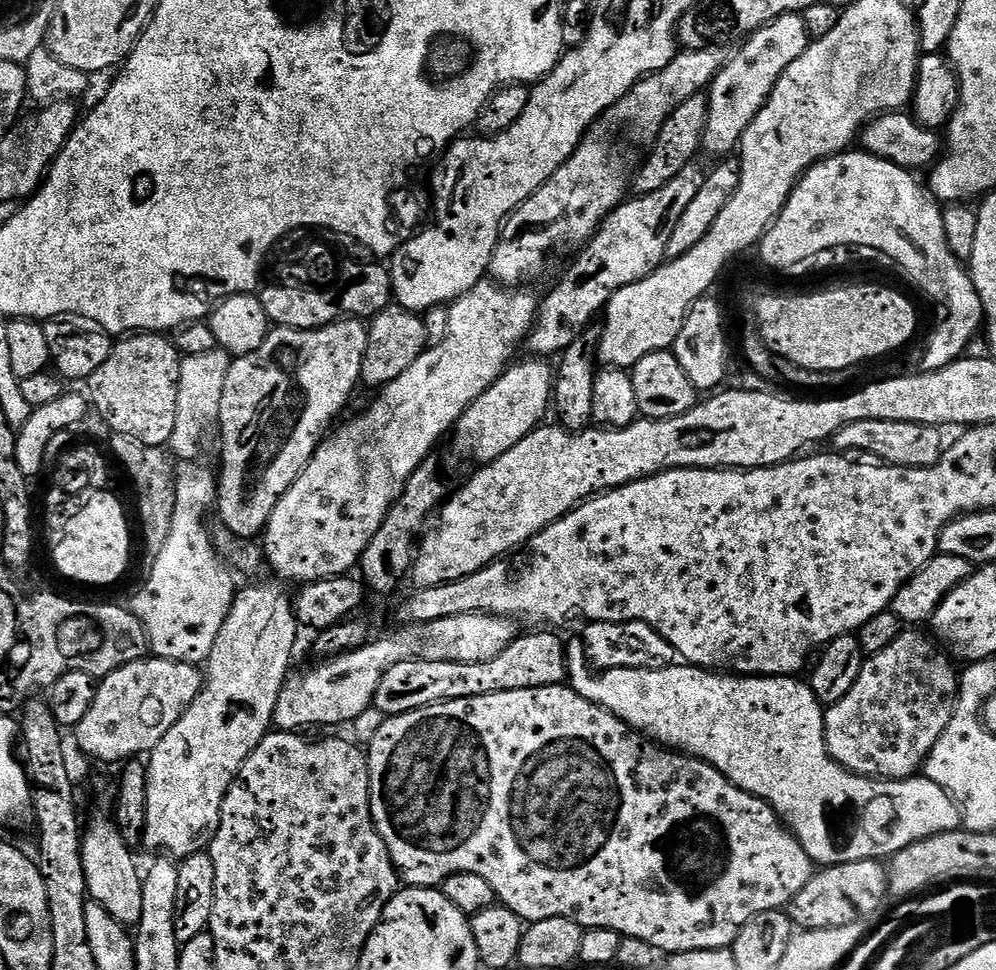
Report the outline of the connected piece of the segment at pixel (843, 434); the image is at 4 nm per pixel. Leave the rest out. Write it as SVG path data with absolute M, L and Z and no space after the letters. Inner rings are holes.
M863 420L850 422L842 430L838 430L832 437L831 447L840 454L856 454L852 452L869 452L869 457L885 464L895 464L897 468L929 468L942 458L946 447L946 439L939 427L935 424L919 424L918 422L890 422L889 420Z

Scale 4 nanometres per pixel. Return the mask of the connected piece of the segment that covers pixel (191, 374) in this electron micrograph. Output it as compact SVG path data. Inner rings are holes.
M221 348L210 354L190 354L180 361L178 370L178 418L174 418L174 434L170 434L167 451L177 461L200 460L204 435L217 427L222 410L222 393L226 390L226 374L230 374L233 357Z

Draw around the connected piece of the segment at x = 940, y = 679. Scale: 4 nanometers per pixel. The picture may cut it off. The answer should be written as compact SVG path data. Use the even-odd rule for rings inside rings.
M905 630L897 640L890 642L890 646L886 646L886 650L871 653L864 661L862 674L858 674L858 682L854 682L854 686L850 686L850 696L842 698L825 711L824 737L828 753L841 766L851 772L856 772L859 776L871 776L878 780L907 780L908 777L917 775L923 769L930 750L934 750L934 742L938 742L938 738L942 738L942 730L946 730L946 726L950 726L950 718L956 709L956 695L960 693L960 677L958 668L955 668L957 665L931 639L929 640L920 633L920 630ZM859 692L888 692L888 696L859 696Z

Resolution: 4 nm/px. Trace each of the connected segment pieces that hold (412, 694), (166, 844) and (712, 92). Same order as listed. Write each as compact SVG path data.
M532 632L516 637L498 658L490 658L490 662L430 662L429 660L407 660L398 662L398 666L390 666L386 674L382 674L382 682L378 682L374 706L382 710L385 717L406 714L410 710L418 710L422 706L441 704L447 700L458 698L478 698L482 694L498 694L506 690L526 690L564 684L568 680L568 649L565 641L559 640L552 632Z
M256 584L253 588L241 587L235 593L232 609L222 623L213 652L206 661L204 687L186 714L174 722L166 738L162 738L162 742L158 742L158 746L147 757L146 830L142 841L145 849L161 848L164 851L161 853L169 857L183 858L203 852L211 845L222 818L222 802L232 781L242 770L246 758L250 758L252 751L273 727L278 698L293 667L296 628L298 621L293 601L282 589L272 584Z
M793 14L780 16L765 28L759 28L737 47L741 48L736 53L733 51L729 55L706 92L708 117L702 145L705 153L716 156L712 158L724 158L739 149L744 132L766 106L778 78L782 78L794 58L802 58L809 43L803 15Z

